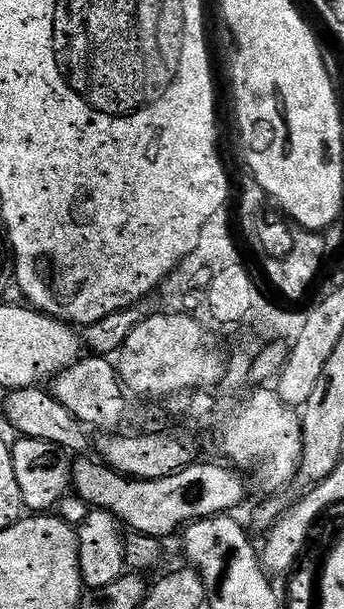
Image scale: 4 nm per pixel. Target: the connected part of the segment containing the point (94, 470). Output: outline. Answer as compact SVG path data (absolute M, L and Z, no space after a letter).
M79 462L74 468L73 490L91 508L101 509L110 512L123 524L126 523L133 532L139 535L152 535L155 537L167 537L174 530L185 528L195 517L208 515L221 515L233 512L233 507L238 507L246 499L246 491L242 488L242 479L237 470L229 466L221 467L218 463L195 462L184 471L179 471L168 479L135 479L117 472L105 462L82 463Z

